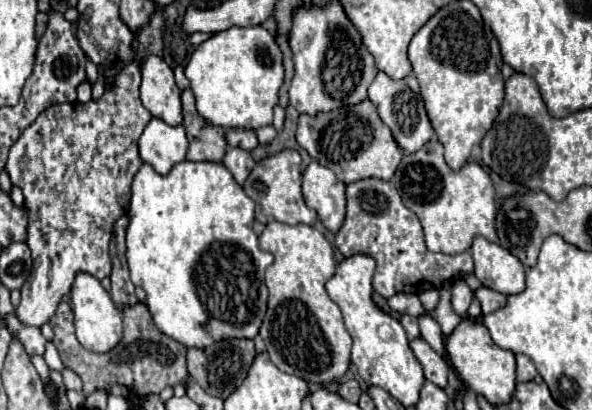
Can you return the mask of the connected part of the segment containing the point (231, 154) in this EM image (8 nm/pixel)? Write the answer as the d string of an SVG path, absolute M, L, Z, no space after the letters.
M229 148L225 158L223 158L223 164L227 166L227 170L235 176L237 184L241 184L241 186L255 166L251 154L247 150L239 150L239 148Z

